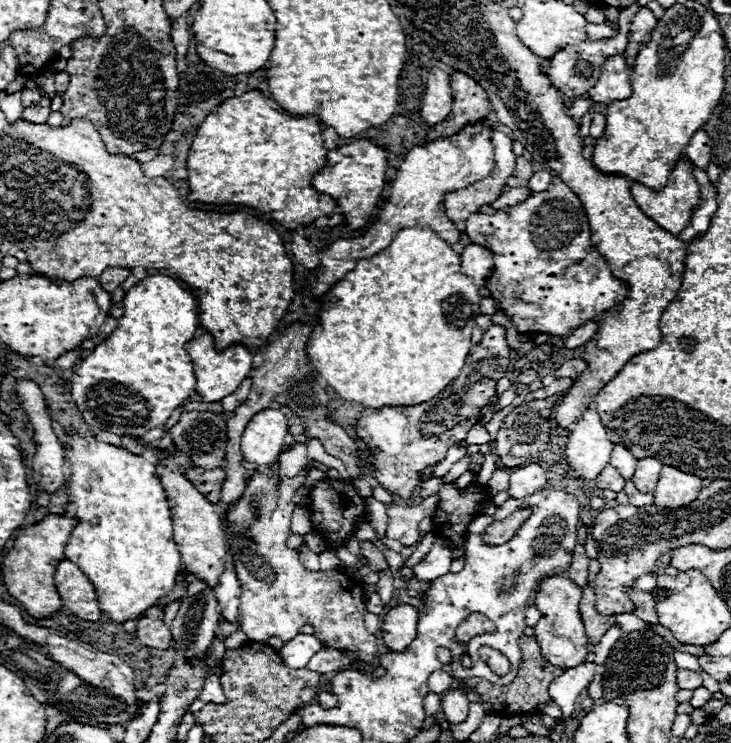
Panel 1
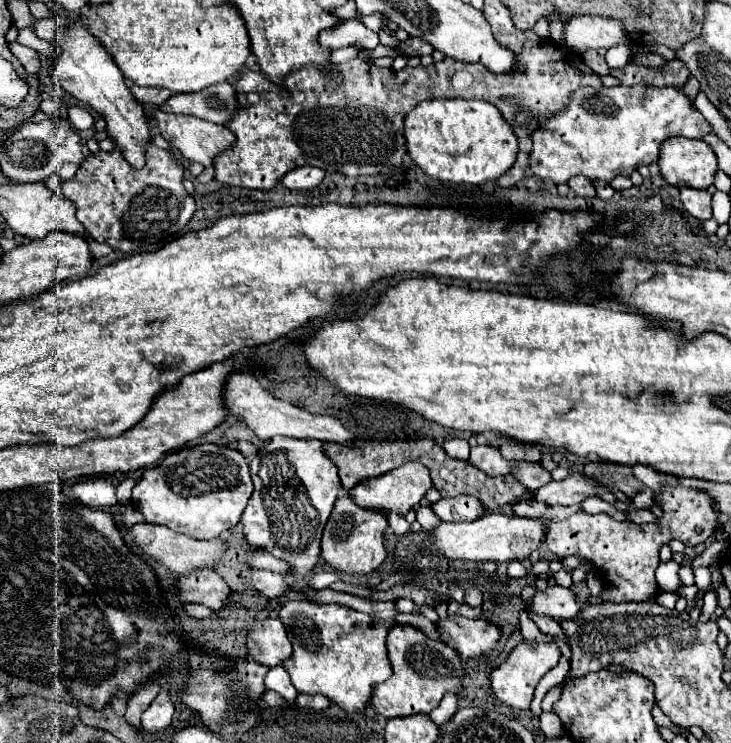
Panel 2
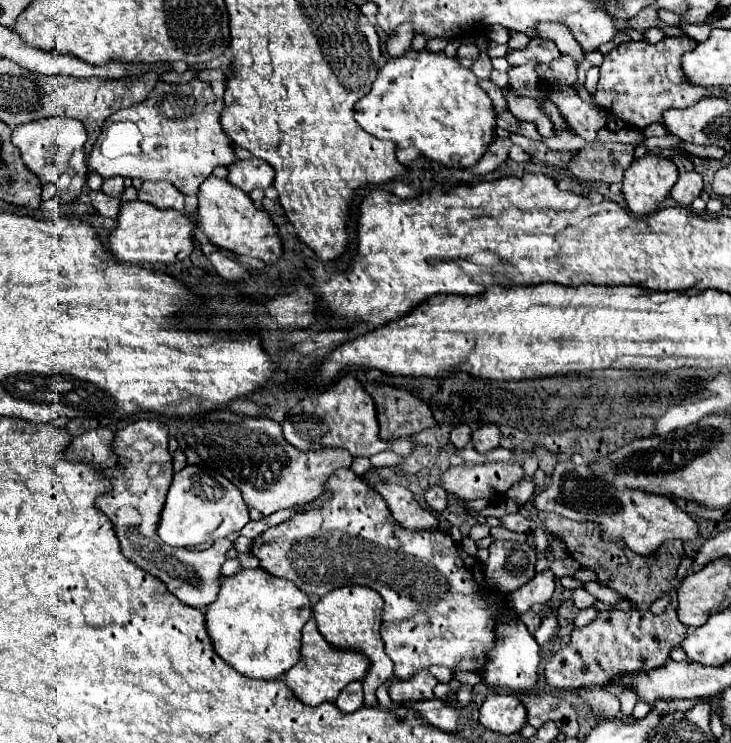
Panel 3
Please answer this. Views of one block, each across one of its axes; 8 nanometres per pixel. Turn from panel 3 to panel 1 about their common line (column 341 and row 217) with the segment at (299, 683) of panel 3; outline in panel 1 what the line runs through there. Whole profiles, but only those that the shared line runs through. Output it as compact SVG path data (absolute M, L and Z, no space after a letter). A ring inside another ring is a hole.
M680 160L674 166L674 170L668 176L668 184L660 192L654 192L654 190L650 190L650 188L646 188L646 186L642 186L638 182L632 182L630 192L632 192L634 202L640 206L640 210L648 218L652 218L660 228L664 228L666 232L670 232L674 236L678 236L686 228L686 224L690 222L690 216L692 216L694 208L700 202L700 188L698 188L698 184L696 184L696 180L692 176L690 160Z

